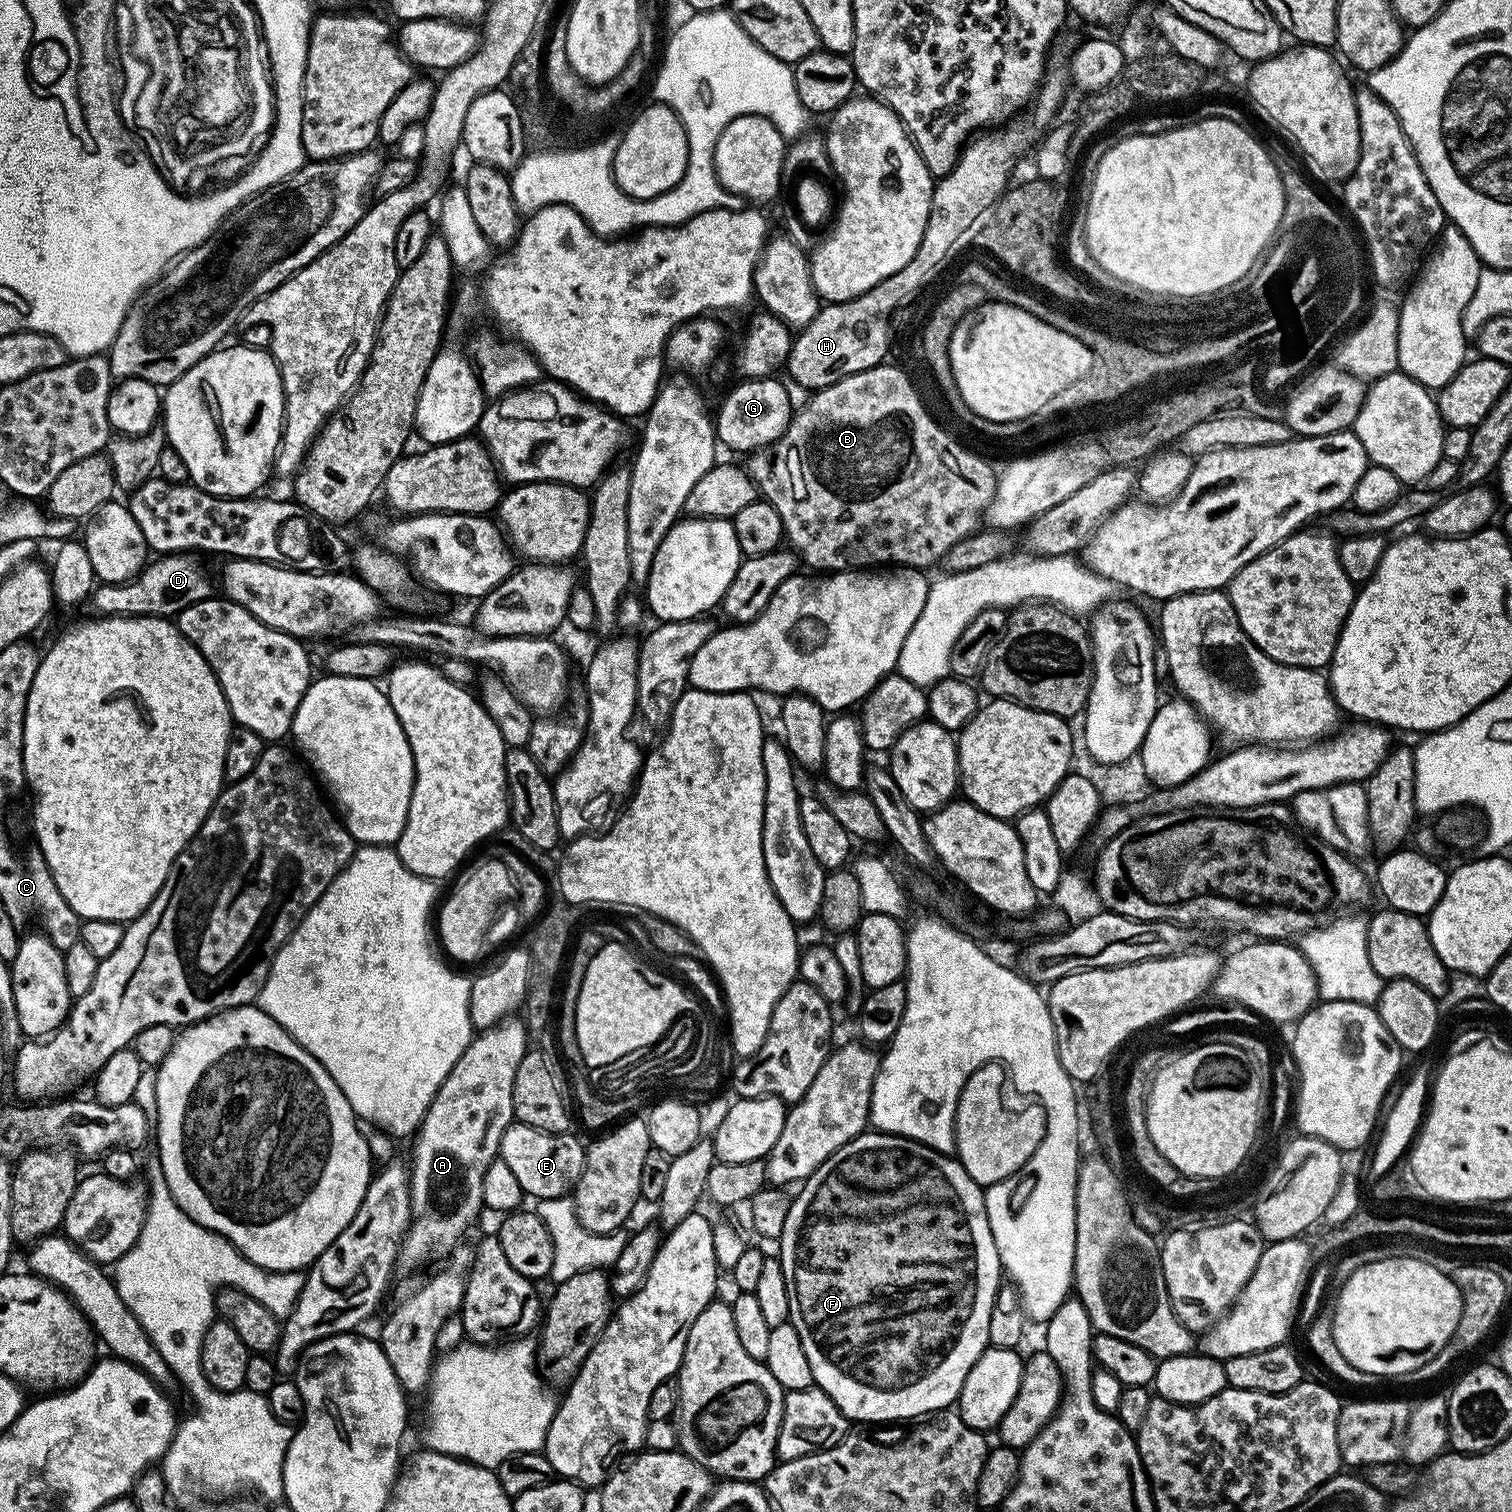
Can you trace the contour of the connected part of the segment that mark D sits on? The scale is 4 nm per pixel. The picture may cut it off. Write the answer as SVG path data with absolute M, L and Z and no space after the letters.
M170 552L155 557L156 561L148 562L139 575L123 584L105 584L93 587L90 593L90 604L97 608L100 616L162 616L174 618L186 606L194 606L194 602L202 602L213 595L212 588L204 584L204 568L200 565L201 557L191 552Z

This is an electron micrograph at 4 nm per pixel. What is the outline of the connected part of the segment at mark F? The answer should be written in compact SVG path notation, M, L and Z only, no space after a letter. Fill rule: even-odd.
M865 1130L830 1154L830 1158L826 1158L826 1162L822 1162L822 1166L799 1185L800 1193L792 1196L792 1209L778 1241L778 1259L786 1278L786 1294L790 1298L788 1319L794 1330L798 1330L798 1338L802 1338L802 1350L806 1350L815 1387L821 1388L849 1421L884 1424L891 1416L896 1420L915 1421L951 1409L959 1401L966 1374L970 1374L974 1362L978 1362L985 1348L989 1347L990 1314L994 1310L996 1294L1002 1287L1002 1269L998 1246L988 1231L984 1188L970 1178L956 1158L942 1153L907 1140L905 1136ZM860 1216L876 1216L876 1224Z

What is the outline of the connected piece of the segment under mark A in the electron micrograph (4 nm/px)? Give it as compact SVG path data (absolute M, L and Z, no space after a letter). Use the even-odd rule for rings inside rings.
M504 1018L473 1035L466 1046L462 1058L450 1070L450 1074L436 1091L436 1096L424 1115L424 1121L414 1133L416 1145L412 1148L410 1161L409 1200L412 1217L408 1232L400 1244L399 1263L408 1268L420 1268L431 1256L439 1252L451 1253L461 1243L464 1231L476 1220L476 1215L484 1208L482 1198L482 1178L492 1160L500 1155L502 1134L514 1123L514 1074L524 1053L529 1051L530 1037L524 1021L520 1018Z

